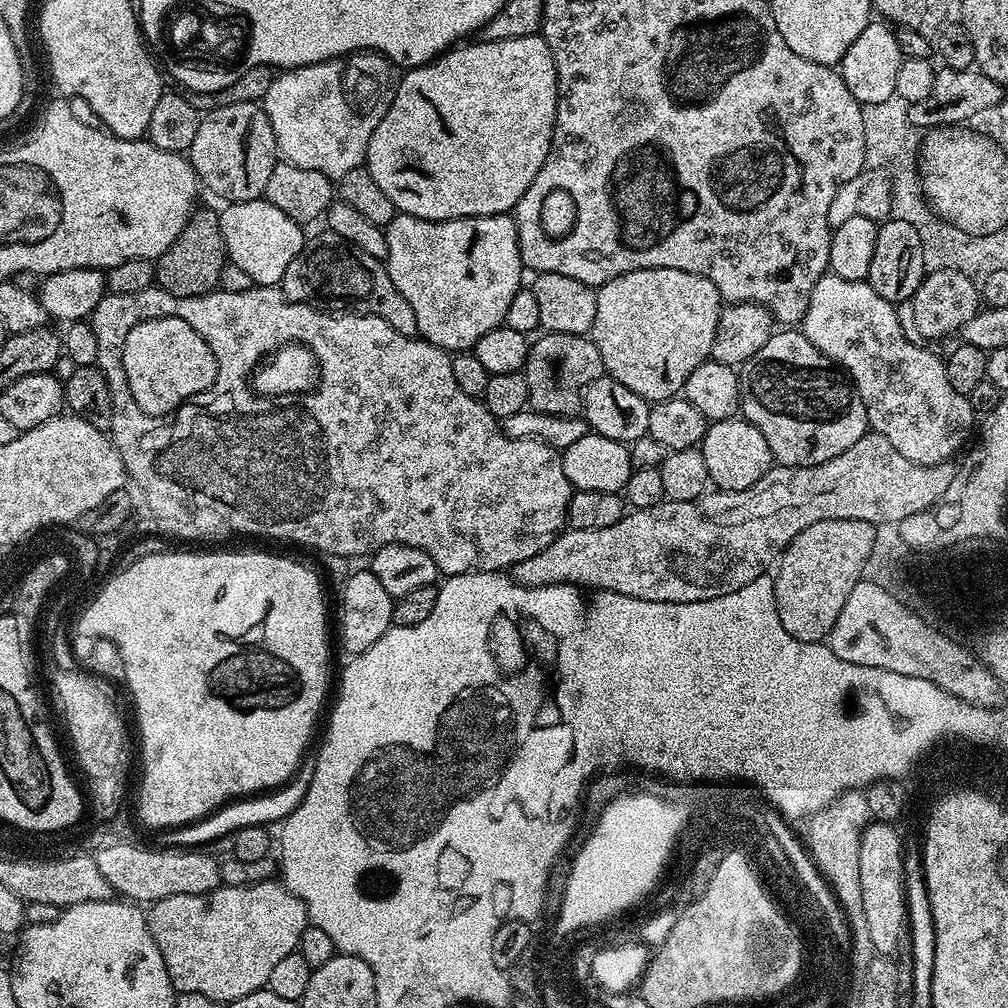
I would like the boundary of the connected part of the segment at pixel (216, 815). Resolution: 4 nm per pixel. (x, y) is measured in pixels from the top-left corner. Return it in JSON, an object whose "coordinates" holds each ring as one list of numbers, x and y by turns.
{"coordinates":[[312,754,305,755,300,762,300,767,296,770,296,775,288,783,281,784,280,787,271,789,263,794,237,798,222,805,216,811,208,813,207,816,201,816,199,820,193,820,190,824,161,831,159,833,159,843,170,848,188,850,193,846,211,845,218,838,230,836,233,832,242,830,246,826,272,826,272,823,275,825,277,822,283,822,302,802,302,798,314,778,315,765,316,756]]}

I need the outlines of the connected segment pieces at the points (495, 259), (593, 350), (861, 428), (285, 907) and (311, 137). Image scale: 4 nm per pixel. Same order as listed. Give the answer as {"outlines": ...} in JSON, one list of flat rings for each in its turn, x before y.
{"outlines":[[[397,214,386,225,386,235,388,237,388,258,386,267,390,278,394,282,394,286,398,286,398,294,402,294,402,298,406,298,406,302,410,302,410,306,414,309,414,318,416,319,416,331,428,343,443,348,449,354,463,352,465,350,475,349,482,337,490,334,490,330,501,327,506,318,506,310,510,310,510,302,514,302,514,294,521,291,520,272,522,273,522,265,520,262,520,243,518,242,518,230,516,229,516,221,511,215,503,216,463,216,457,220,427,220,426,218,418,218,417,216,406,216]],[[544,332,535,339,531,341,528,360,522,369,528,387,528,408,533,412,555,416,577,415,581,411,584,392,590,382,605,375,598,346,587,335]],[[773,331,772,337,766,342,766,346,762,346,762,350,758,350,758,354,754,354,754,358,750,358,742,365,738,375,740,377,740,412,743,419,749,420,760,431,762,438,766,438,766,446,770,446,772,459,777,465,786,468,805,468,806,466,818,466,822,462,830,462,830,458,838,458,838,454,842,454,842,450,850,450,850,446,854,446,854,442,858,442,858,438,862,438,865,432,869,431,870,425,866,406,853,388,852,381,831,360,825,358,822,350,818,350,818,346,814,346,814,342,810,342,804,337,803,331]],[[280,882,242,888,221,886,206,894,170,894,170,898,151,901,149,908,152,909,146,912,148,929,162,954,162,962,166,962,172,987,177,993,202,994,222,1002,267,989,275,964,299,949,304,929,310,923,304,903]],[[336,59,290,68,273,79,262,101,274,130,277,153,287,163,302,166,302,170,318,170,329,178,338,178,365,163,368,143,376,129,371,115,352,116,344,96,340,96,340,80]]]}

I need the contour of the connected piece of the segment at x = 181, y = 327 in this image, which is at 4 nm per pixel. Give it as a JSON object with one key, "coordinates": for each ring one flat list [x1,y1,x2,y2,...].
{"coordinates":[[163,316,142,320,126,336,123,370,131,396,143,413,167,417,200,393,209,391,217,376,213,351,192,326,182,319]]}

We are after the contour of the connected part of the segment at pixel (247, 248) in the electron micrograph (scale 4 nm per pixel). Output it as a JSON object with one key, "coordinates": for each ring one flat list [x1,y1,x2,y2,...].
{"coordinates":[[238,200,220,212,224,251,234,266,244,270,256,286,276,286,286,274,286,266,302,250,306,232,294,218,282,214,269,200]]}

